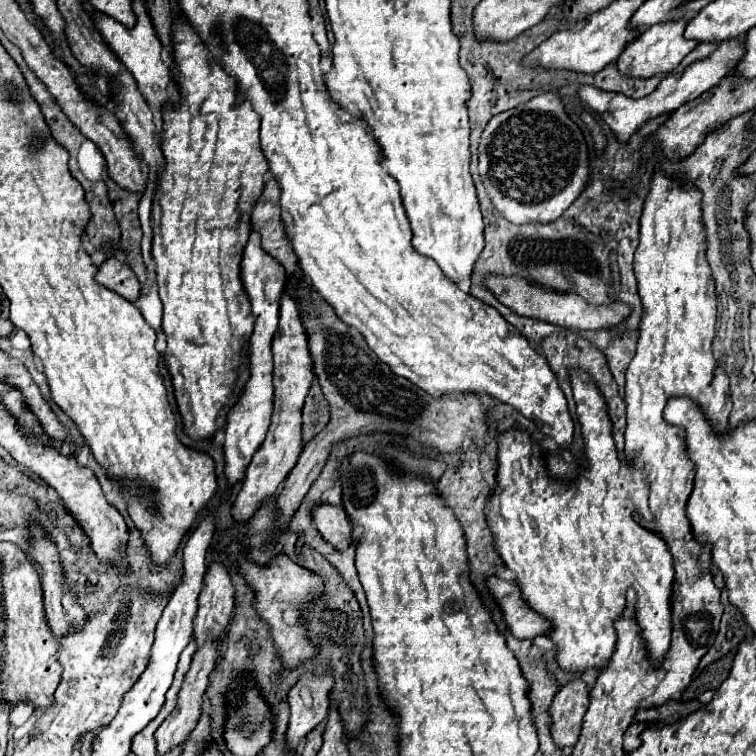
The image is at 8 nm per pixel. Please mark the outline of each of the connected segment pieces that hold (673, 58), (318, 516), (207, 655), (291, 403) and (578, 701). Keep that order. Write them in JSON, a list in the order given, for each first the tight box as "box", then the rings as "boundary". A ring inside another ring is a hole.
[{"box":[617,19,699,77],"boundary":[[[679,19],[679,21],[671,21],[671,23],[657,23],[655,27],[645,29],[619,55],[619,59],[617,59],[619,71],[623,75],[631,75],[631,77],[651,77],[657,73],[671,73],[683,61],[683,57],[699,45],[699,41],[685,39],[685,35],[683,35],[685,27],[687,27],[687,19]]]},{"box":[311,503,353,551],"boundary":[[[317,503],[311,509],[313,525],[321,533],[321,537],[331,543],[337,551],[345,551],[353,537],[351,537],[351,525],[347,521],[347,513],[341,505],[329,505],[329,503]]]},{"box":[155,639,221,755],"boundary":[[[221,639],[219,641],[207,641],[203,647],[199,647],[193,655],[193,661],[191,661],[191,667],[189,671],[185,673],[185,679],[183,679],[183,687],[177,695],[177,707],[171,711],[171,715],[163,721],[163,725],[157,729],[155,733],[155,739],[157,739],[157,749],[159,753],[163,755],[165,751],[169,751],[171,747],[177,747],[177,745],[185,745],[187,741],[187,735],[193,731],[199,715],[201,715],[201,703],[203,703],[203,693],[207,689],[207,683],[209,683],[209,673],[213,671],[215,667],[215,661],[219,659],[219,649],[221,649]]]},{"box":[231,293,313,523],"boundary":[[[283,293],[281,297],[281,309],[279,309],[279,329],[273,337],[273,387],[275,387],[275,399],[273,399],[273,417],[267,431],[267,439],[263,447],[253,455],[251,465],[247,467],[245,479],[241,483],[241,491],[237,493],[231,515],[235,523],[247,523],[261,503],[271,497],[279,485],[285,481],[289,471],[295,467],[297,457],[301,453],[301,409],[303,401],[307,397],[307,391],[313,381],[313,363],[309,357],[307,347],[307,333],[303,331],[303,323],[297,311],[297,303]]]},{"box":[549,679,589,749],"boundary":[[[575,679],[561,687],[555,695],[549,715],[551,715],[551,735],[559,749],[571,749],[581,731],[583,715],[589,703],[589,685]]]}]

